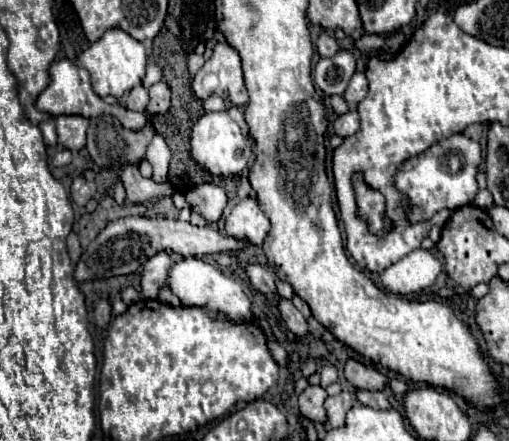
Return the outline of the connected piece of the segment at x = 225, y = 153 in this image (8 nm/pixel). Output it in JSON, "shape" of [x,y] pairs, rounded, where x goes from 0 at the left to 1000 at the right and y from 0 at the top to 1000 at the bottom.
{"shape":[[[420,252],[397,261],[377,293],[373,333],[377,333],[377,356],[393,374],[401,374],[417,397],[432,397],[432,401],[468,397],[487,374],[487,361],[495,351],[495,333],[487,315],[472,302],[472,288],[448,261],[448,252]]]}

